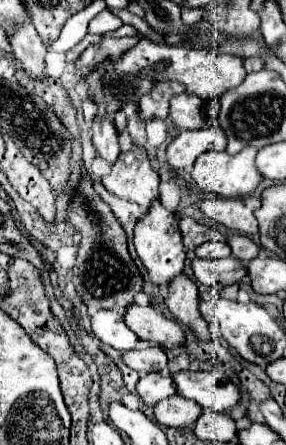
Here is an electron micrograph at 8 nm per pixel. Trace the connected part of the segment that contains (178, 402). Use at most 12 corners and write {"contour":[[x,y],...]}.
{"contour":[[179,395],[155,405],[165,427],[189,427],[201,405]]}

